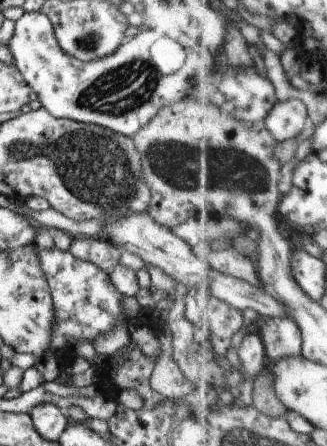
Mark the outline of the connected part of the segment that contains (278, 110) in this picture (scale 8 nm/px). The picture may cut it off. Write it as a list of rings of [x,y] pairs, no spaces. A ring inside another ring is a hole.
[[[302,99],[277,100],[272,113],[264,119],[277,141],[296,139],[310,124],[308,107]]]

